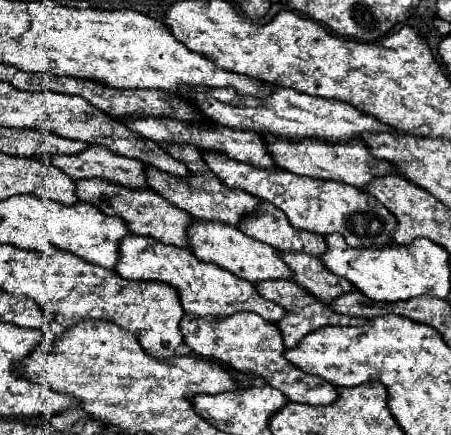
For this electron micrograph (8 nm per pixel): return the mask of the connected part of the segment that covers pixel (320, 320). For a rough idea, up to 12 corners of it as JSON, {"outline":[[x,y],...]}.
{"outline":[[295,281],[257,283],[261,297],[287,309],[277,325],[289,349],[327,325],[371,319],[331,311]]}

